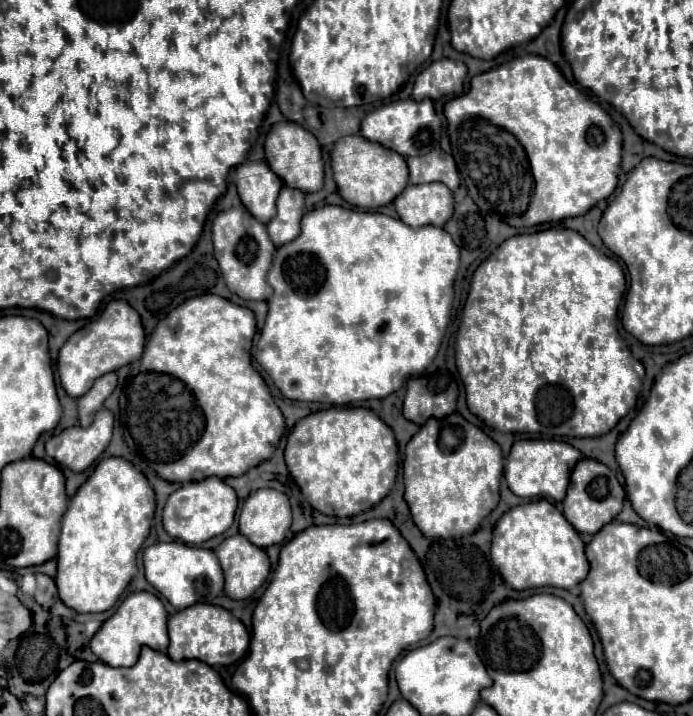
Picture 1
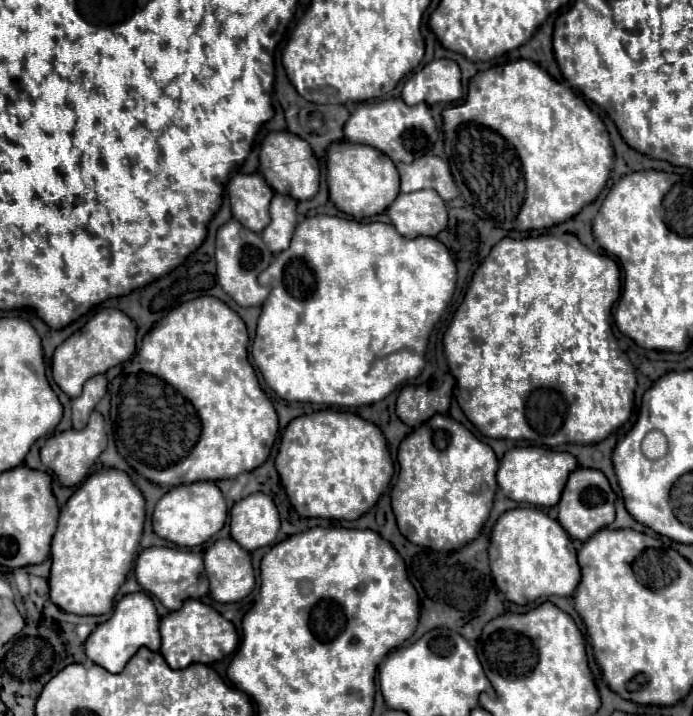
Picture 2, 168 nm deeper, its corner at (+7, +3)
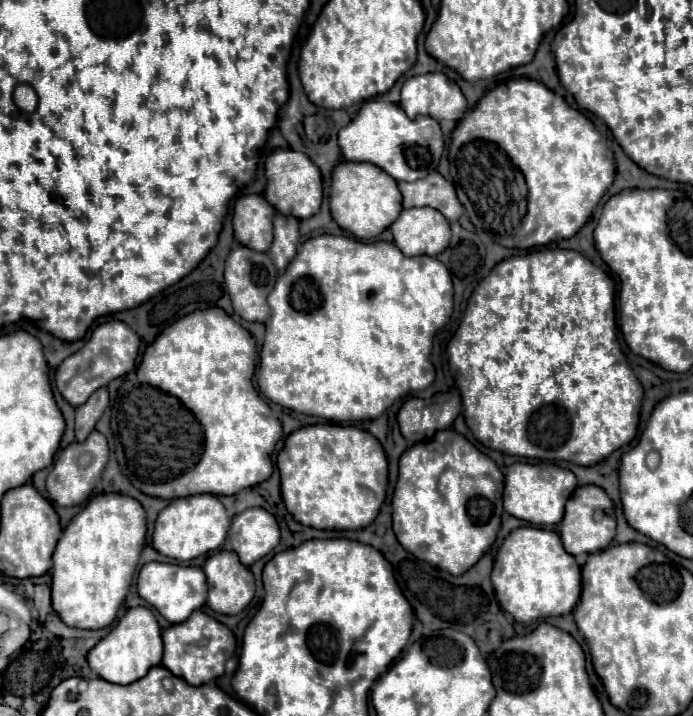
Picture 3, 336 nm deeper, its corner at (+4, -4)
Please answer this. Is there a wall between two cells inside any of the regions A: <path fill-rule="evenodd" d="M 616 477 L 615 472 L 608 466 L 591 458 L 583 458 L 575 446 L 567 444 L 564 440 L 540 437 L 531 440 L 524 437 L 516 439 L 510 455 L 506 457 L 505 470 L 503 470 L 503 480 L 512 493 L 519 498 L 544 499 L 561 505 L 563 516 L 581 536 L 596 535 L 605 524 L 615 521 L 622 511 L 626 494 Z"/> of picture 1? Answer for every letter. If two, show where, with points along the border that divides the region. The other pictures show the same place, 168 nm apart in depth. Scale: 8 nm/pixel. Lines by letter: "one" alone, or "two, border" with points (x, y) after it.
A: two, border (582, 457), (575, 464), (570, 474), (566, 493), (561, 504)

